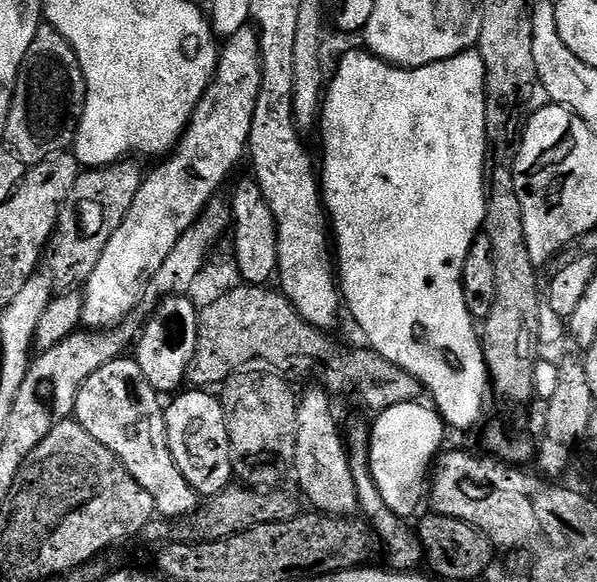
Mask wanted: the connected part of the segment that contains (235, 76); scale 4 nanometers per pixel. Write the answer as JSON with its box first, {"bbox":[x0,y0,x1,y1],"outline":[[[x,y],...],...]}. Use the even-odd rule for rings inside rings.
{"bbox":[82,25,262,329],"outline":[[[247,25],[221,44],[218,68],[210,88],[194,110],[186,133],[170,152],[163,167],[147,174],[112,241],[104,245],[96,269],[86,278],[82,302],[82,322],[90,329],[113,329],[127,322],[143,302],[146,287],[156,277],[176,241],[194,224],[207,203],[219,194],[222,182],[233,173],[247,154],[252,133],[252,117],[262,84],[262,57],[258,32]]]}

